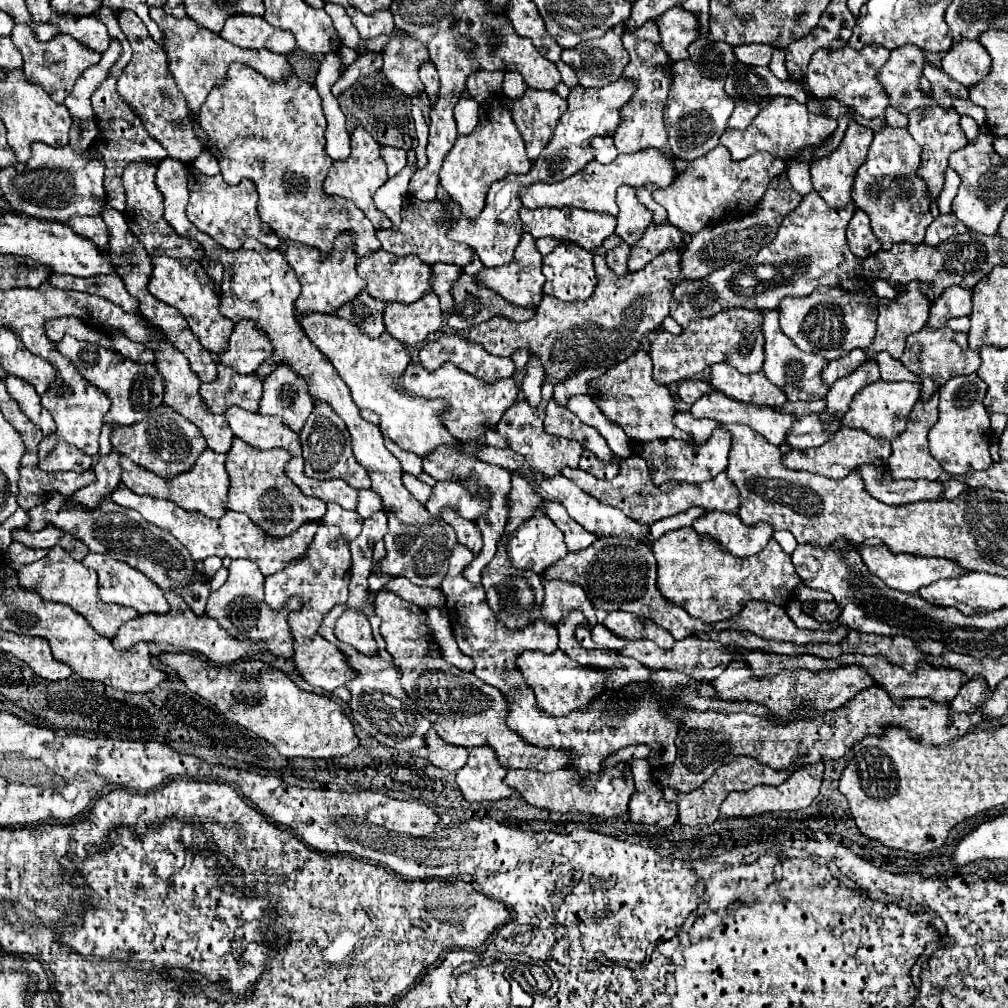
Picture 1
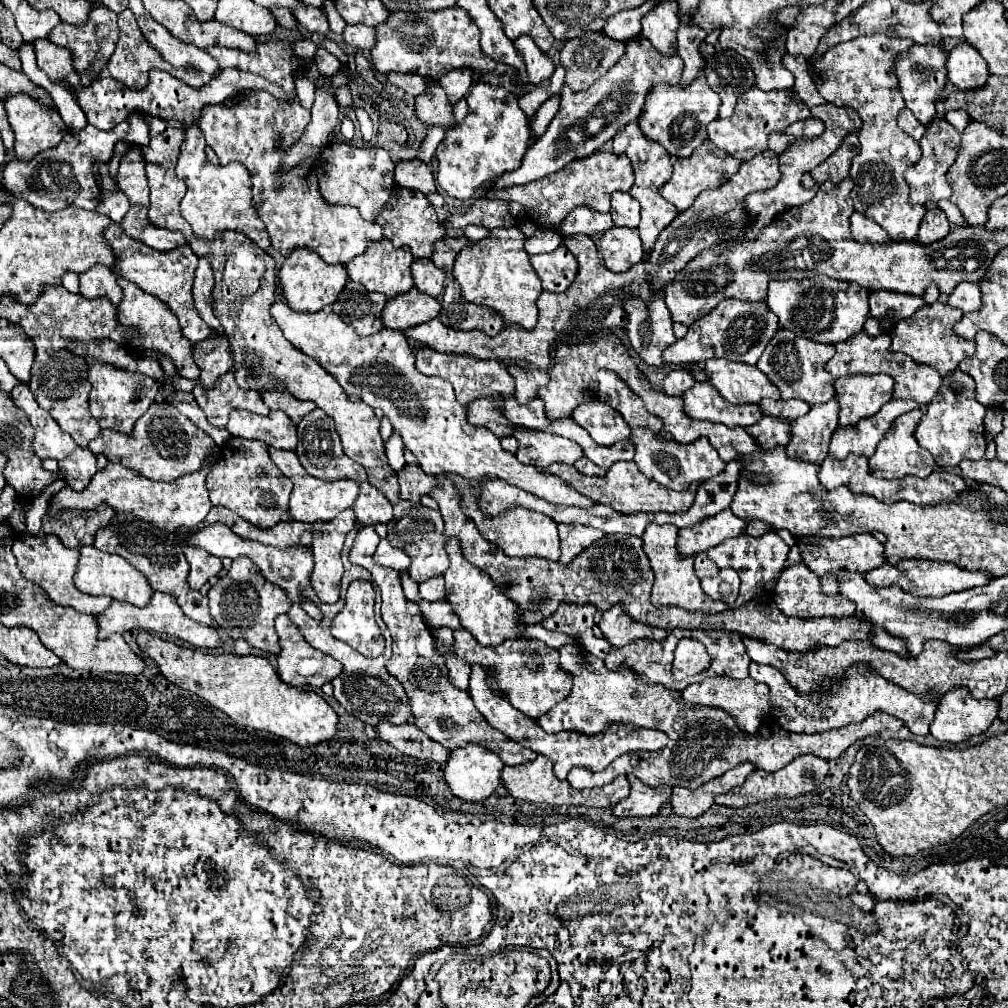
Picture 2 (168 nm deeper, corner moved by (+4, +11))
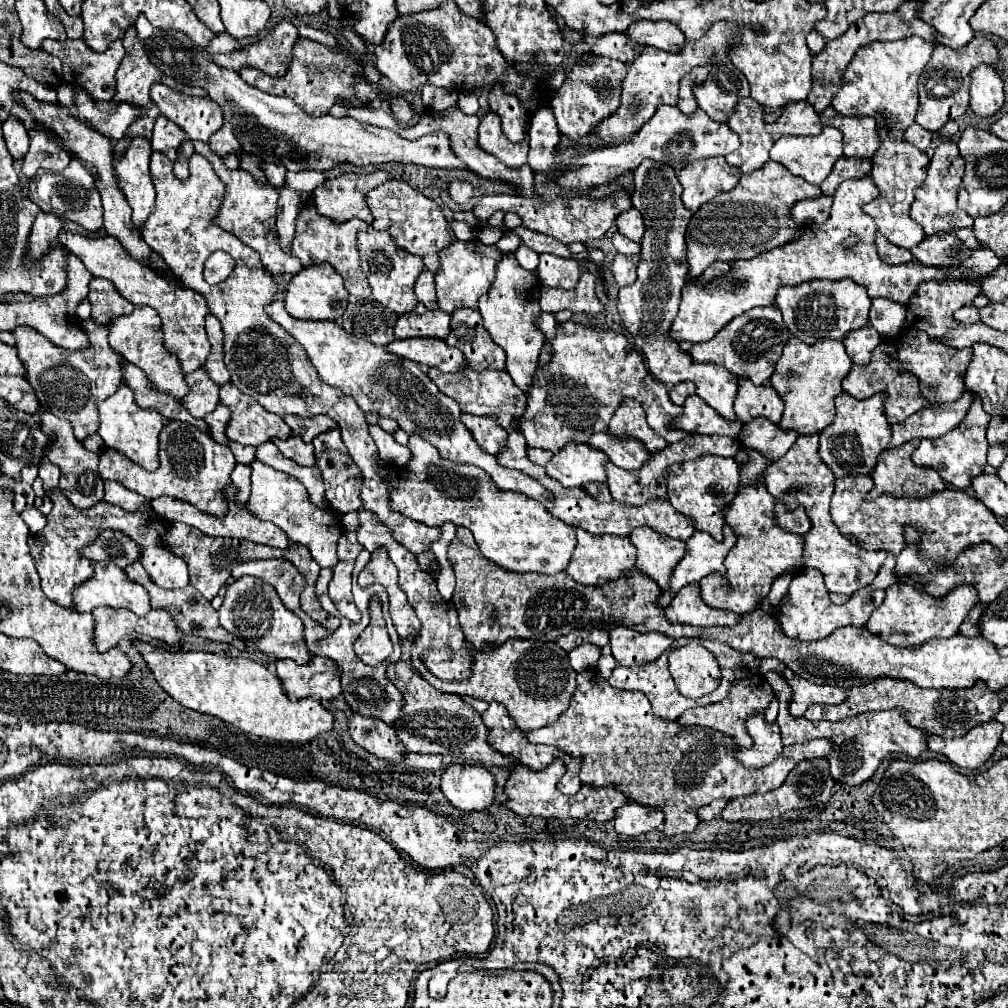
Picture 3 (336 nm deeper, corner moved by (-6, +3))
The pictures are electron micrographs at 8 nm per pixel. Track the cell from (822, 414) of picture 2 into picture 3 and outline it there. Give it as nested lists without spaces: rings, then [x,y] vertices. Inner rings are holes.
[[[817,435],[797,437],[795,445],[779,461],[773,461],[771,469],[767,469],[765,487],[773,497],[781,499],[787,505],[787,509],[797,509],[797,507],[805,509],[811,521],[811,529],[805,533],[805,551],[803,551],[805,565],[817,567],[823,573],[825,585],[831,593],[851,595],[853,591],[871,585],[887,553],[865,551],[839,533],[839,529],[835,527],[829,515],[829,503],[831,503],[833,489],[835,489],[835,477],[831,469],[821,461],[817,449],[819,449]]]

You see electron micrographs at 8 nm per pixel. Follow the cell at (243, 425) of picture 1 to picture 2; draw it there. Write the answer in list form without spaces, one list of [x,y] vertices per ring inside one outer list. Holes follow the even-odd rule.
[[[233,409],[229,415],[227,431],[235,437],[267,441],[277,449],[295,449],[297,431],[295,423],[281,411],[271,411],[269,415],[245,413],[245,409]]]

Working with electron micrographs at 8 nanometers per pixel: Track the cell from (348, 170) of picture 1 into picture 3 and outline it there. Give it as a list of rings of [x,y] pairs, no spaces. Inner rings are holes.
[[[375,171],[369,175],[343,175],[339,179],[329,179],[313,191],[313,203],[323,217],[335,223],[345,223],[355,217],[365,223],[373,223],[373,215],[365,205],[363,197],[367,191],[375,189],[387,179],[389,179],[387,173],[383,171]]]

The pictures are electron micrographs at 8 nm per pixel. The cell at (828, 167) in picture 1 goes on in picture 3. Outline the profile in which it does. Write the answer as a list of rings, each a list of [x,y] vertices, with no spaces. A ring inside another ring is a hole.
[[[839,157],[837,163],[833,165],[833,171],[821,183],[821,191],[823,191],[823,195],[835,195],[835,189],[845,179],[867,177],[869,173],[871,173],[871,161],[867,161],[867,159],[855,159],[855,157]]]

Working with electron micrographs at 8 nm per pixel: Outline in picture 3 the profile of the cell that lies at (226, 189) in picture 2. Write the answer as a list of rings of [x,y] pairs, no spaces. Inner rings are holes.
[[[193,141],[195,145],[195,153],[207,157],[215,169],[215,173],[221,177],[221,181],[227,185],[227,191],[225,191],[225,201],[221,205],[221,211],[215,219],[215,223],[233,233],[237,239],[241,239],[245,245],[249,245],[251,249],[255,249],[259,255],[261,255],[261,261],[263,261],[263,267],[275,277],[275,275],[295,275],[303,269],[303,265],[297,261],[297,257],[293,255],[287,255],[281,251],[279,247],[279,239],[277,239],[277,233],[275,233],[275,211],[277,211],[277,199],[279,199],[279,193],[275,187],[267,185],[267,183],[259,183],[255,181],[255,177],[251,177],[251,173],[243,171],[243,169],[227,169],[223,159],[211,151],[211,147],[203,141]]]

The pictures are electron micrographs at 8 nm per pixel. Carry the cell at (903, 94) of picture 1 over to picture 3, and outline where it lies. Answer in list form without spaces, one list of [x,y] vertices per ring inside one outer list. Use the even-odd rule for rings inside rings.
[[[975,35],[965,47],[959,51],[953,51],[949,47],[937,45],[933,51],[931,61],[923,69],[919,77],[919,111],[915,121],[927,129],[937,131],[941,129],[949,119],[961,117],[969,107],[969,85],[971,85],[971,69],[977,65],[997,65],[999,61],[999,49],[995,43],[983,35]]]

